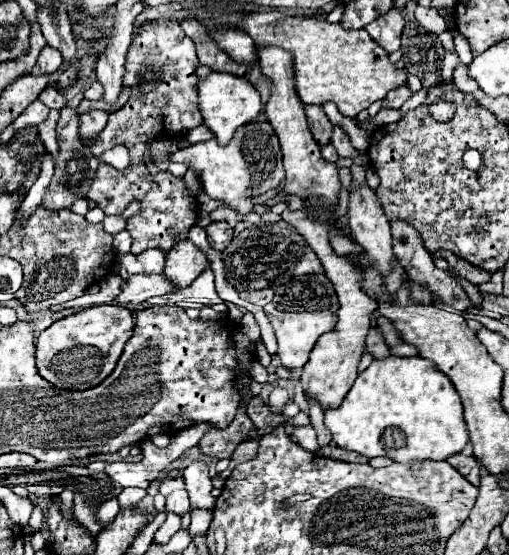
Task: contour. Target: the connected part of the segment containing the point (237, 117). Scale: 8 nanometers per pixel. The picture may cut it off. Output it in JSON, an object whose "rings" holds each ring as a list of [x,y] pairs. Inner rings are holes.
{"rings":[[[211,72],[207,78],[199,78],[197,82],[197,96],[199,96],[199,110],[203,114],[205,126],[211,128],[217,142],[221,146],[229,144],[235,130],[243,124],[249,124],[261,112],[261,98],[253,86],[245,78],[237,78],[233,74]]]}

